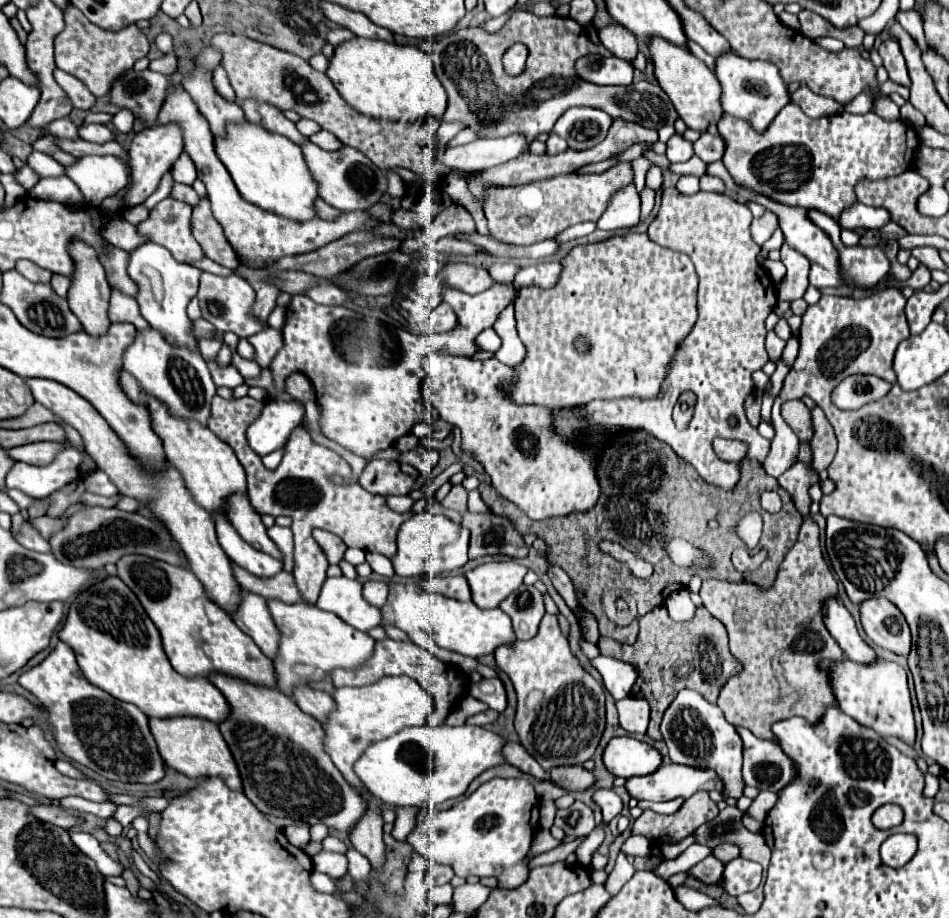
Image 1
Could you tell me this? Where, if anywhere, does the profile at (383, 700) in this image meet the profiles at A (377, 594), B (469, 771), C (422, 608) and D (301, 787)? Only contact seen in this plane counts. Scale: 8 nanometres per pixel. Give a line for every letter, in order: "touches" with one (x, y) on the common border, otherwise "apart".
A: apart
B: touches (365, 748)
C: apart
D: touches (335, 764)

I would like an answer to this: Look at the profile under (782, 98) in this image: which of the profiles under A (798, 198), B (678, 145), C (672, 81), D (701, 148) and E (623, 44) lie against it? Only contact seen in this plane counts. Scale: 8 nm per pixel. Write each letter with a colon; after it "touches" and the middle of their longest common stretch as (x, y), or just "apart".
A: touches (751, 124)
B: apart
C: touches (721, 89)
D: apart
E: apart

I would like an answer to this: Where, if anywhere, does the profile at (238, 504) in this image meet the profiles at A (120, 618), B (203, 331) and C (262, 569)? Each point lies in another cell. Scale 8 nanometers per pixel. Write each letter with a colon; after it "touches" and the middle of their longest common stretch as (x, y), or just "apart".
A: apart
B: apart
C: touches (249, 543)

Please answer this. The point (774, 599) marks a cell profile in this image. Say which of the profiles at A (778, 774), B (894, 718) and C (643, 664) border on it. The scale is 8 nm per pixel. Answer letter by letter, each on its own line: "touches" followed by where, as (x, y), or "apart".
A: touches (754, 733)
B: touches (828, 676)
C: touches (728, 647)

